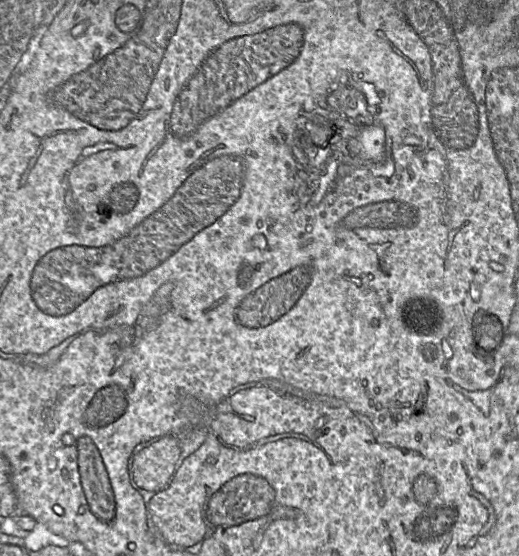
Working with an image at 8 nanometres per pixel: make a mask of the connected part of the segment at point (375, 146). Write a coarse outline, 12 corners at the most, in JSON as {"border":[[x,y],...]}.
{"border":[[378,124],[357,126],[355,160],[382,159],[385,133]]}

